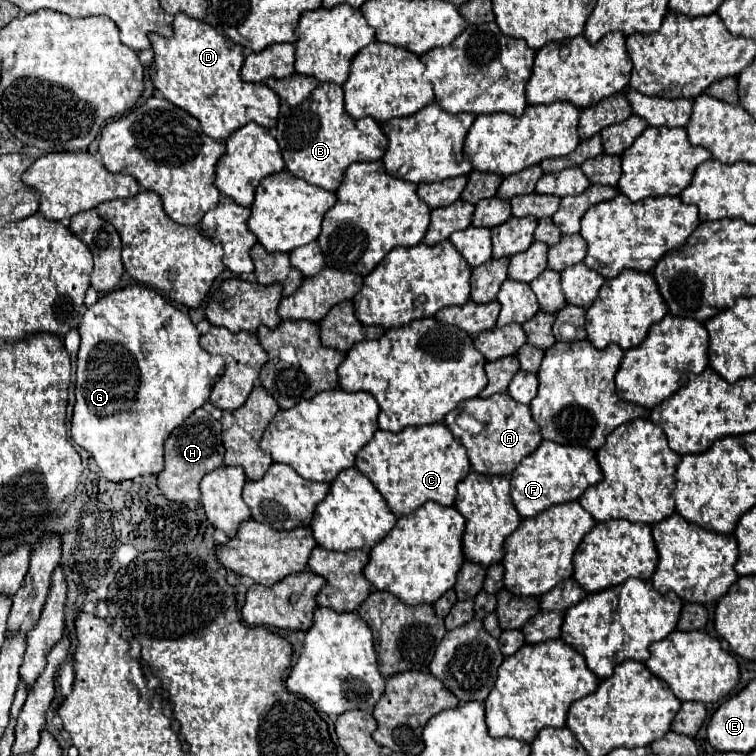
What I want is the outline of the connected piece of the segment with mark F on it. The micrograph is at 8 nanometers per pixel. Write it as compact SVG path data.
M543 441L531 455L515 467L511 475L511 501L517 513L525 517L535 517L545 511L549 505L577 501L581 493L601 481L601 471L595 459L595 453L583 447L559 445L553 441Z

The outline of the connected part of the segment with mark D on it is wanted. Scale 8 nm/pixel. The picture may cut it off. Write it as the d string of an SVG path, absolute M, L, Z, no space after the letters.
M185 13L173 17L173 35L149 35L155 53L149 67L155 89L173 105L191 113L213 139L225 139L249 121L261 127L275 127L279 113L279 97L263 83L245 83L239 75L243 65L243 47L217 33L205 21L193 19Z

